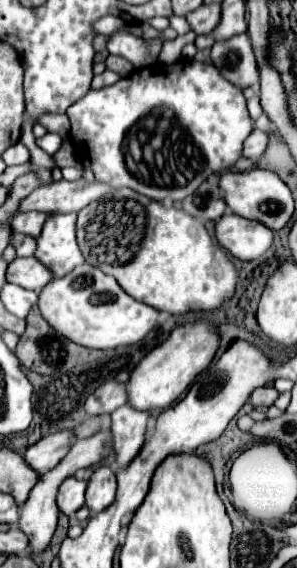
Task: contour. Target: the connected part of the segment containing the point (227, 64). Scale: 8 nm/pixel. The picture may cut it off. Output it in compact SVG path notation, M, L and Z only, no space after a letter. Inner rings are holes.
M245 33L235 35L225 43L215 43L211 49L211 59L213 65L221 69L221 75L241 89L251 87L259 81L251 39Z

